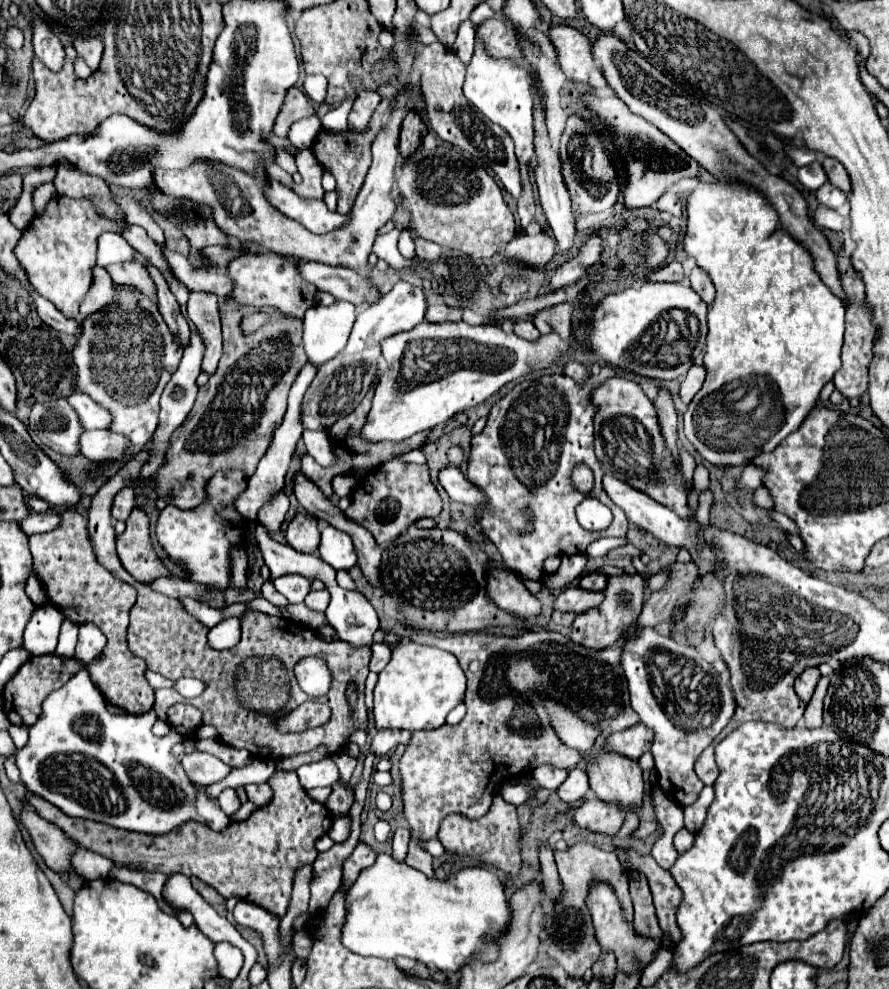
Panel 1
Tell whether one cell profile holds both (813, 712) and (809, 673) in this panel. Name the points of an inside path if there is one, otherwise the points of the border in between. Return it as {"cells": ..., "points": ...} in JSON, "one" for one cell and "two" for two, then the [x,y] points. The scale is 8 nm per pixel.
{"cells":"two","points":[[807,703],[810,703],[810,700],[812,699],[814,692],[816,691],[818,682],[821,680],[821,677],[823,676]]}

